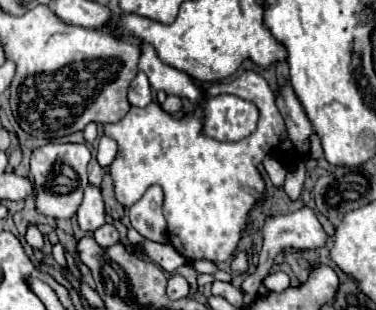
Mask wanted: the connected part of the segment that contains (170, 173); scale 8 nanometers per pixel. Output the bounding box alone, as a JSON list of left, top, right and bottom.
[105,71,287,263]

